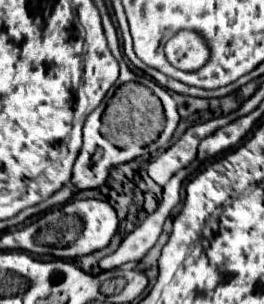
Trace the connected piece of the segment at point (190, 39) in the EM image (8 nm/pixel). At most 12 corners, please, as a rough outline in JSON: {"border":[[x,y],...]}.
{"border":[[179,30],[165,44],[169,64],[195,72],[211,48],[193,30]]}

